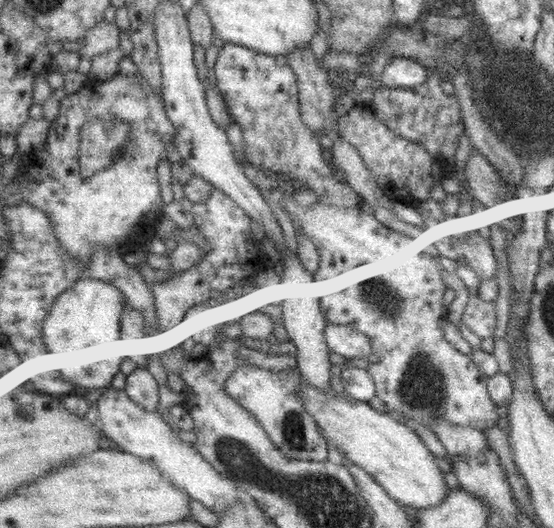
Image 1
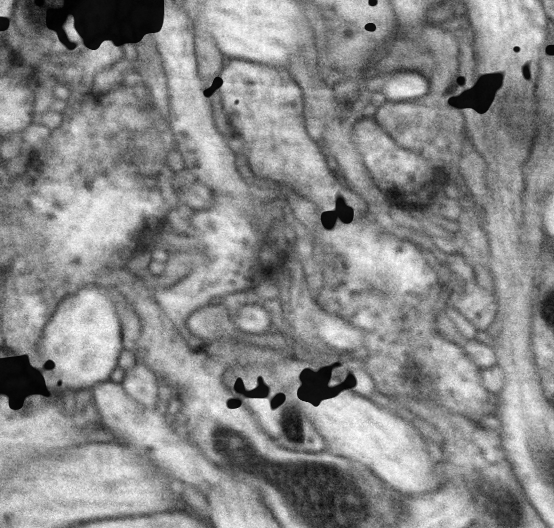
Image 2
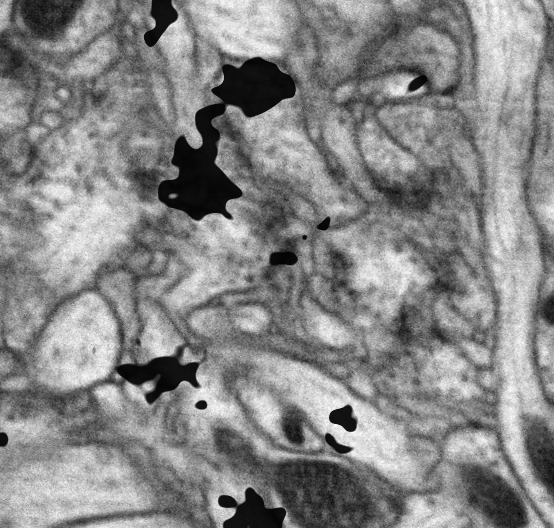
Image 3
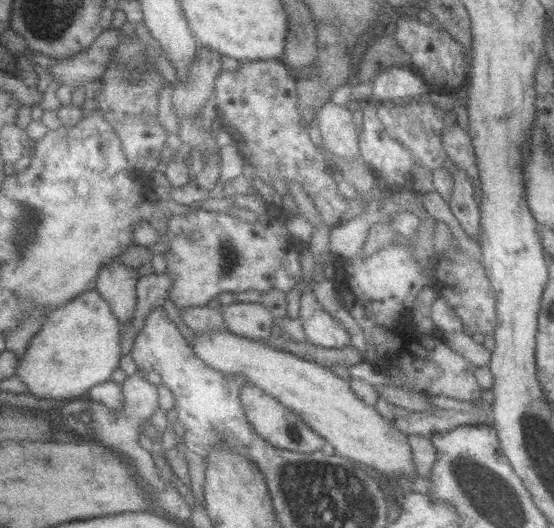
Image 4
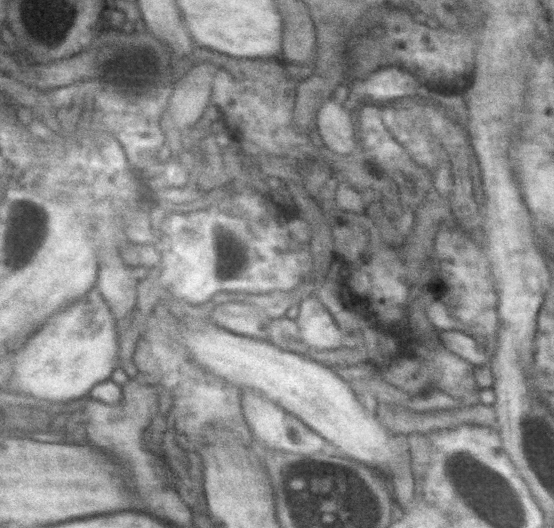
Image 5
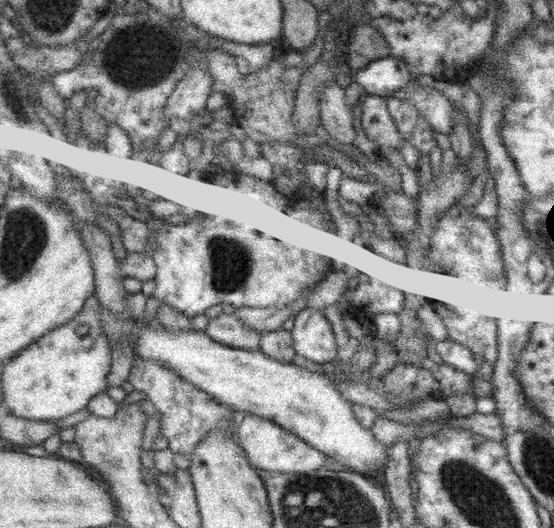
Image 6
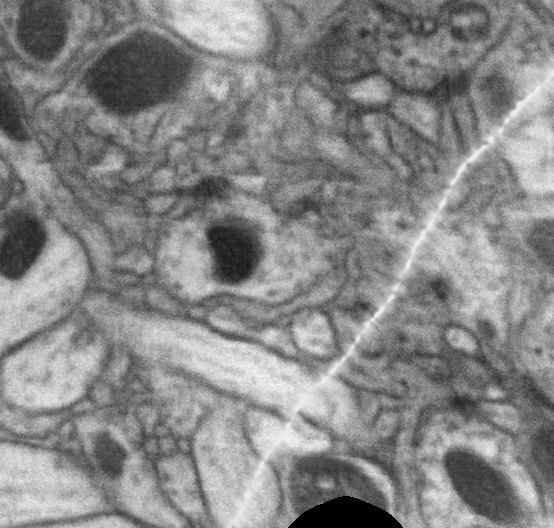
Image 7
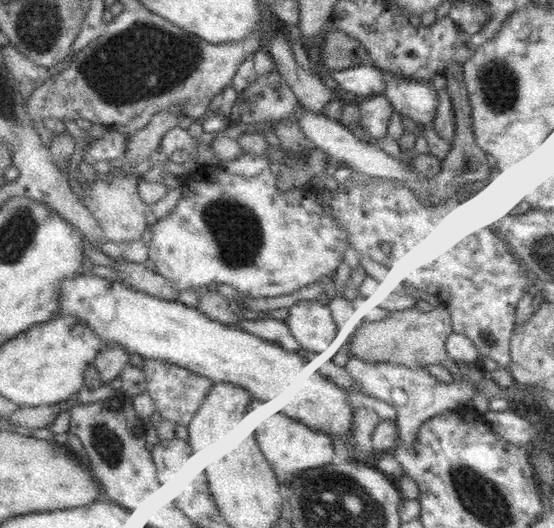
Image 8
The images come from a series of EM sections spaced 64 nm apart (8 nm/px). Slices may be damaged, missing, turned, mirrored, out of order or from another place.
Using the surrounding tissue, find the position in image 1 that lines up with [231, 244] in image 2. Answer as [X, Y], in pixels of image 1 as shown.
[228, 236]

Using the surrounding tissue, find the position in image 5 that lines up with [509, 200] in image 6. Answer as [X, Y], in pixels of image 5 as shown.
[505, 213]

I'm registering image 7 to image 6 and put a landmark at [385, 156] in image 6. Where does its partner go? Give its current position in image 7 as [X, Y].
[379, 170]

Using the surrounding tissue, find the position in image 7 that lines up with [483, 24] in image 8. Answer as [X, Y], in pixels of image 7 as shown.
[483, 31]

